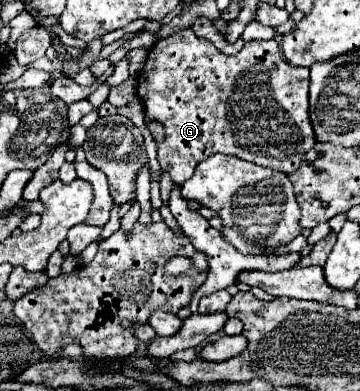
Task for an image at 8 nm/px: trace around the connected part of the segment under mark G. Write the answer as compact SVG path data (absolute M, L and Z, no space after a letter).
M184 28L158 40L150 48L146 64L138 76L138 96L144 100L146 120L154 118L164 124L166 138L158 144L160 168L180 186L192 178L192 170L196 170L200 158L222 152L284 174L294 172L304 154L316 144L308 114L308 82L310 70L284 62L276 40L250 40L236 56L222 54L210 40L196 36L192 28Z

